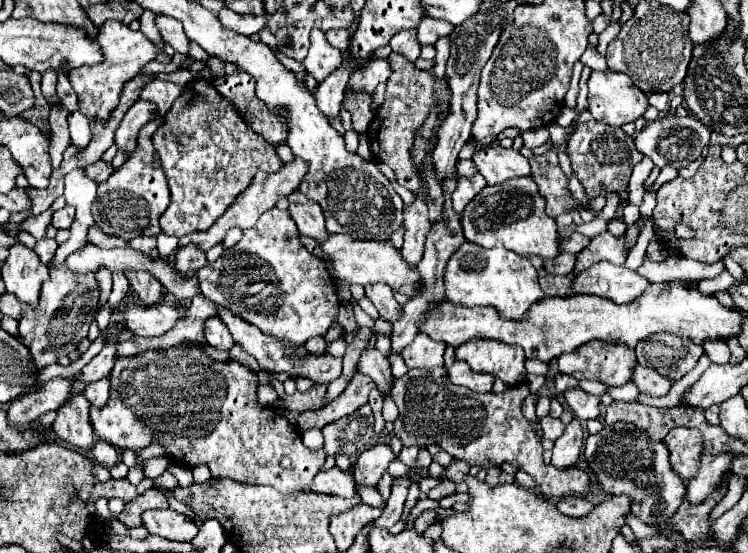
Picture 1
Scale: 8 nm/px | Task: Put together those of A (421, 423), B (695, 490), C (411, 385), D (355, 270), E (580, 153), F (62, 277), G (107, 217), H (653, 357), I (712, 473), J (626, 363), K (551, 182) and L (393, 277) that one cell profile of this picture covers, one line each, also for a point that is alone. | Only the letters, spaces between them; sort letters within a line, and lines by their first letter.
A C
B I
D L
E
F
G
H
J
K

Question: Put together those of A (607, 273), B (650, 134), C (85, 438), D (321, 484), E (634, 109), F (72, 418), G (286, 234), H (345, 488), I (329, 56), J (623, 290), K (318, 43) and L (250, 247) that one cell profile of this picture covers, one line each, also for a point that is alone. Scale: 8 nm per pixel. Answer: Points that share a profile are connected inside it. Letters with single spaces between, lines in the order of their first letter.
A J
B
C F
D H
E
G L
I K

